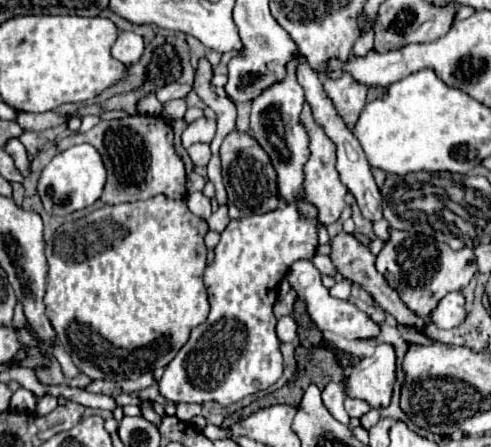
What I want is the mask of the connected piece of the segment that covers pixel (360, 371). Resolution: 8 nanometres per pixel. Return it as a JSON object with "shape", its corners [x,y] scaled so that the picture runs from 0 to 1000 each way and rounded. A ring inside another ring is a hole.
{"shape":[[[768,772],[764,790],[711,821],[699,861],[715,893],[747,897],[760,915],[780,915],[796,902],[804,852],[804,785],[800,772]]]}

